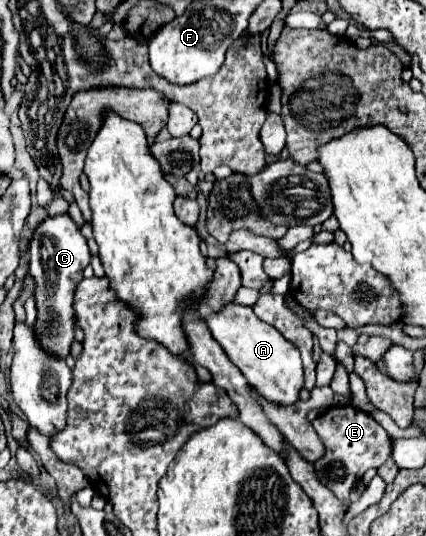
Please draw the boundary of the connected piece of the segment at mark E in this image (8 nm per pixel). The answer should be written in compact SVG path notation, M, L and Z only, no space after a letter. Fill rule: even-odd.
M331 406L311 424L327 448L325 456L315 462L317 476L321 478L321 484L329 486L329 490L333 490L333 494L337 494L337 498L341 498L343 502L349 500L351 488L363 478L369 468L383 466L391 456L389 434L367 412L355 406Z

